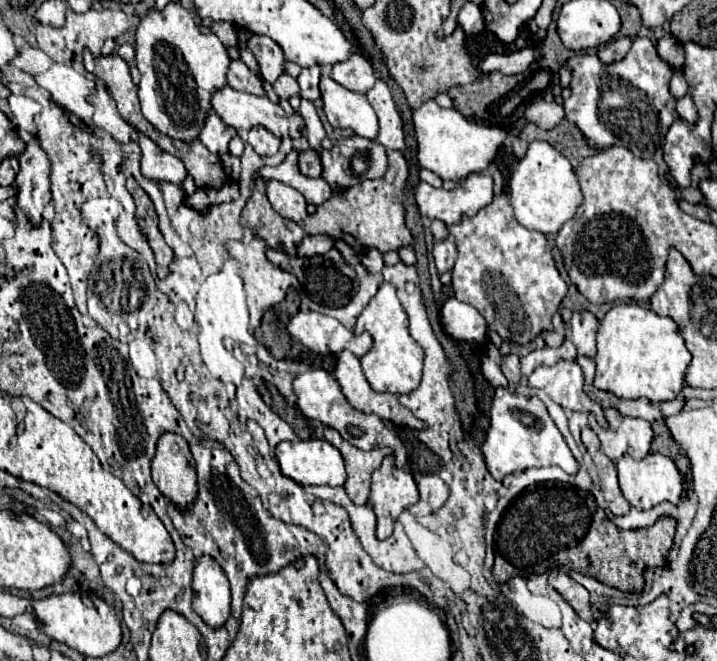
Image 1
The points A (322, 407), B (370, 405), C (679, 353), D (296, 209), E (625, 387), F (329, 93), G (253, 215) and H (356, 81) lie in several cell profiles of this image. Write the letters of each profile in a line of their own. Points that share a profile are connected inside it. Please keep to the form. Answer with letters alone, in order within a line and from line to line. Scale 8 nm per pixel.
A
B
C E
D
F
G
H

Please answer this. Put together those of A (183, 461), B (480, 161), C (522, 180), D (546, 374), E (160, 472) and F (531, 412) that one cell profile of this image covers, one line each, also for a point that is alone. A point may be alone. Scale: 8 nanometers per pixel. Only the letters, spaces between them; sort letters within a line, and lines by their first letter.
A E
B
C
D
F

